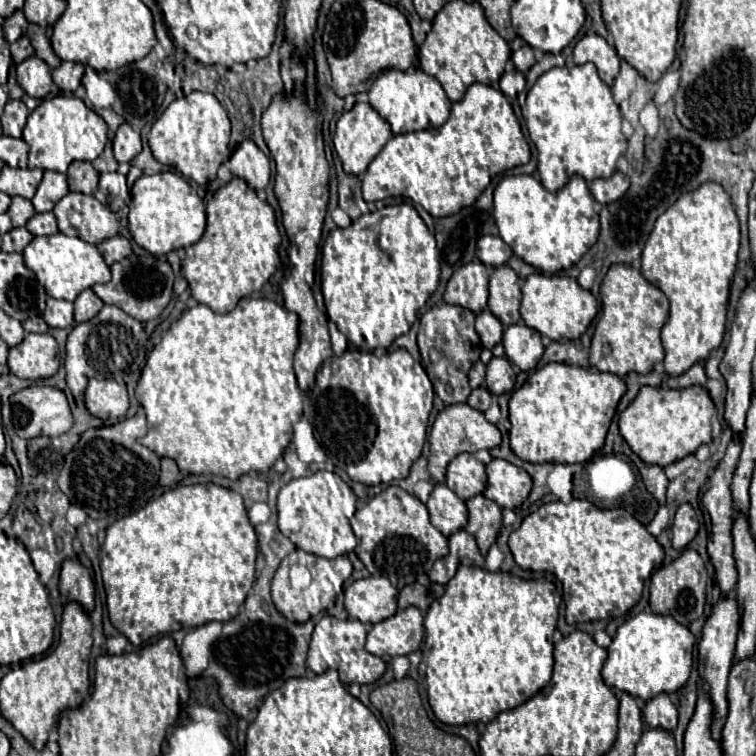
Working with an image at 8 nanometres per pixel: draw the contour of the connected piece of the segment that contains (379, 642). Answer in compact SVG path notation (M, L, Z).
M416 607L396 611L394 617L376 623L368 631L366 651L378 657L408 655L420 647L424 639L422 613Z

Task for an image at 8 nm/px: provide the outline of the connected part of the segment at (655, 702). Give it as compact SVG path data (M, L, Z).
M660 693L660 695L652 697L650 701L646 701L644 717L650 727L674 731L674 727L678 723L678 709L666 693Z

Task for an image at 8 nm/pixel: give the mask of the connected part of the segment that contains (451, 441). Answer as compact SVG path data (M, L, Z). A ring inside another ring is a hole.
M456 403L456 405L448 405L444 407L444 411L438 413L430 437L430 457L428 457L428 471L432 475L432 479L444 481L444 473L448 463L458 455L458 453L476 453L480 449L494 449L496 445L500 445L500 431L496 425L492 425L482 411L470 407L468 403Z

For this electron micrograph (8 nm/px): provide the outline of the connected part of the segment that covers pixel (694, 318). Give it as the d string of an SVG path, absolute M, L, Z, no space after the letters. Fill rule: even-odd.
M708 181L706 185L700 185L698 189L694 189L694 193L686 193L686 197L680 197L674 205L670 205L670 209L666 209L666 213L662 213L658 217L658 221L654 223L654 229L642 249L642 275L652 283L656 285L658 289L662 289L670 301L670 317L668 321L664 323L662 327L662 345L664 345L664 351L666 351L666 359L664 359L664 367L666 367L666 373L676 377L676 375L682 375L684 371L688 371L694 363L698 363L700 359L706 359L720 343L722 343L722 337L724 337L724 331L726 331L726 311L728 311L729 295L730 295L730 281L732 281L732 275L734 275L734 267L736 267L736 255L740 248L740 223L738 217L736 217L736 211L732 207L732 201L728 197L728 193L722 189L722 185L714 183L714 181Z

